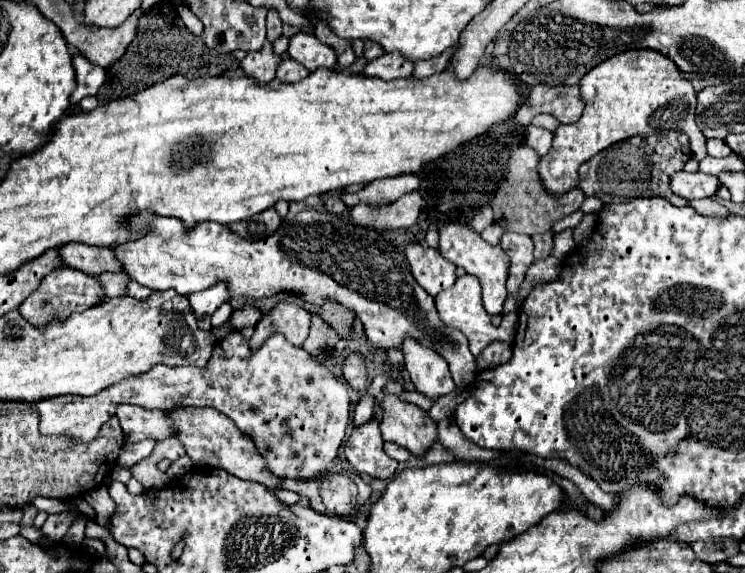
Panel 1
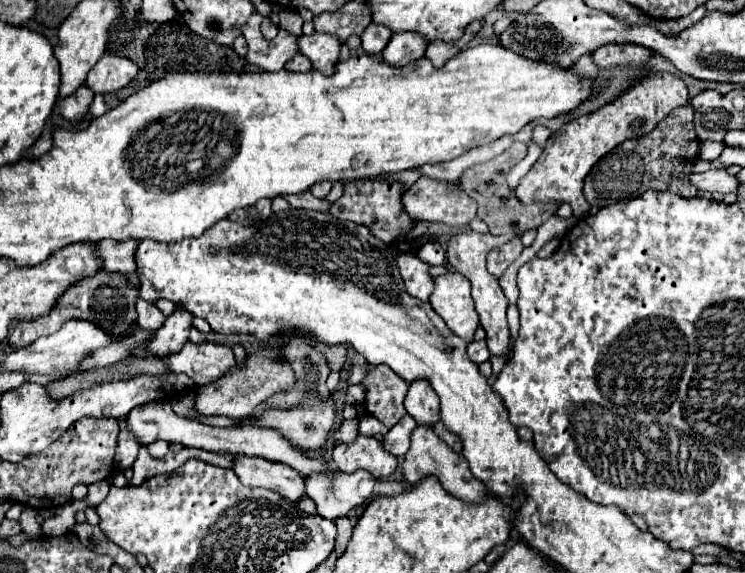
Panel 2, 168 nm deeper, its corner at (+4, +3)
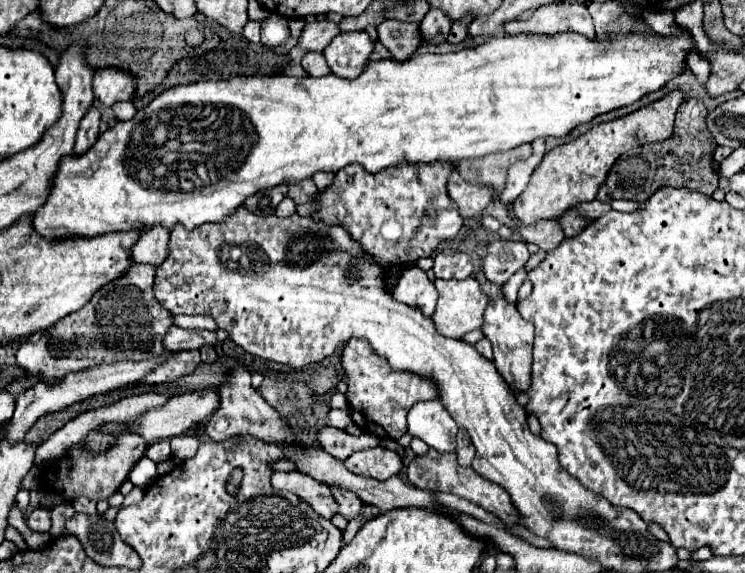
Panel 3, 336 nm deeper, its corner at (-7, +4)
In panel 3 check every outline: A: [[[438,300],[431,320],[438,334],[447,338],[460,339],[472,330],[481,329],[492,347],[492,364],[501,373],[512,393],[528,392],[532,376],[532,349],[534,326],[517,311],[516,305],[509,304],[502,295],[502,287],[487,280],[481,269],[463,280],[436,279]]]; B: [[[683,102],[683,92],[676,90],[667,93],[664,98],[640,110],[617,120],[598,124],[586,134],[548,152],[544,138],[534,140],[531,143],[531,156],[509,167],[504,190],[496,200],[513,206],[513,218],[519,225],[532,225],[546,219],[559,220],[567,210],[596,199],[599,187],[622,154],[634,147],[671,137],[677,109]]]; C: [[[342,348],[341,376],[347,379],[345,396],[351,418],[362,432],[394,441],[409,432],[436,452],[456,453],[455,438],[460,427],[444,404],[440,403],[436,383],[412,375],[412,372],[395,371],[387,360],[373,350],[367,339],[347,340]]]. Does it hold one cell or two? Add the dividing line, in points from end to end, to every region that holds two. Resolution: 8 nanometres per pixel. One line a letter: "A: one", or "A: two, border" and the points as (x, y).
A: two, border (474, 275), (481, 290), (489, 300), (483, 312), (480, 328)
B: two, border (546, 153), (532, 171), (523, 191), (512, 204)
C: two, border (437, 399), (417, 401), (408, 410), (406, 416), (407, 431)

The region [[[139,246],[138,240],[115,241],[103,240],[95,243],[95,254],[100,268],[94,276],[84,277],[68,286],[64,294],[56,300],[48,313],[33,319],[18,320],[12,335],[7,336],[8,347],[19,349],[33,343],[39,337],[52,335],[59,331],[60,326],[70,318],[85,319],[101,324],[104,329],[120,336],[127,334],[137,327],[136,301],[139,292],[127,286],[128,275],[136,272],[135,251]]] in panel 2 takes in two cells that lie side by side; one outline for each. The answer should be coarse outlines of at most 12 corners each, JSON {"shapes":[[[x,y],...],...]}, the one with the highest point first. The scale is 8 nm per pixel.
{"shapes":[[[138,240],[95,243],[99,271],[136,272]],[[98,271],[48,313],[18,320],[8,347],[52,335],[70,318],[120,336],[137,327],[128,275]]]}

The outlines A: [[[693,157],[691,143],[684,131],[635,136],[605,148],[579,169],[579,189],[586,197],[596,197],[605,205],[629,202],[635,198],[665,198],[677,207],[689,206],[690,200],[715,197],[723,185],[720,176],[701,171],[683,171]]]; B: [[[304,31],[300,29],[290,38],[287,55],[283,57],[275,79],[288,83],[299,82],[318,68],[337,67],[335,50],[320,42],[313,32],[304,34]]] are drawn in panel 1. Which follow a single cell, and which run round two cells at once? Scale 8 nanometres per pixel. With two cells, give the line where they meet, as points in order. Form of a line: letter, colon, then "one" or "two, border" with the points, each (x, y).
A: two, border (682, 171), (677, 171), (670, 178), (670, 188), (681, 197), (689, 200)
B: two, border (286, 56), (299, 61), (311, 72)

